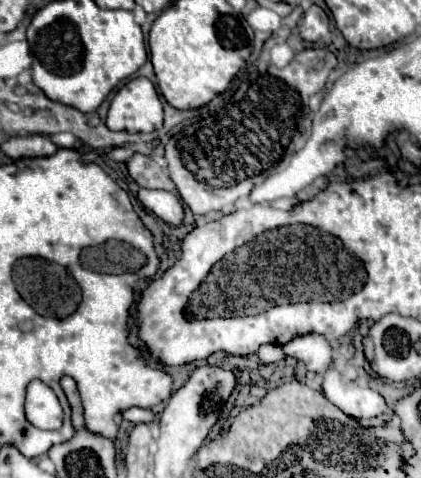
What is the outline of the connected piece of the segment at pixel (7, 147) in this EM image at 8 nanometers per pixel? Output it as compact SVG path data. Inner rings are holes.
M27 135L27 137L11 137L1 145L1 151L11 159L23 157L49 157L57 151L57 145L47 137Z

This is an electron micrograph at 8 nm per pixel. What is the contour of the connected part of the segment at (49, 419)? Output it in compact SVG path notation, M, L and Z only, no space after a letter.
M39 379L27 385L25 417L37 429L59 429L63 423L63 409L53 389Z

